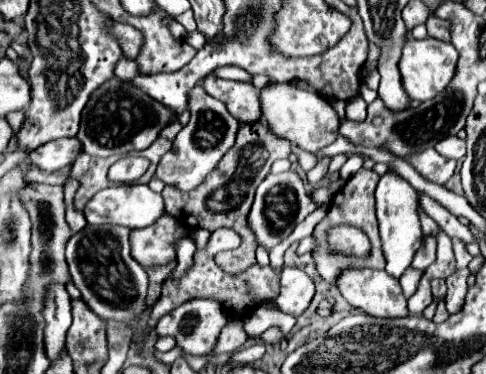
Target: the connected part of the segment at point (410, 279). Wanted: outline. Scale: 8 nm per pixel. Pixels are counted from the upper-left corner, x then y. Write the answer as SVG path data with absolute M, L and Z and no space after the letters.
M406 268L406 272L400 276L400 284L402 284L402 290L404 290L404 296L410 298L416 288L418 288L418 282L422 278L422 270L416 270L416 268Z

